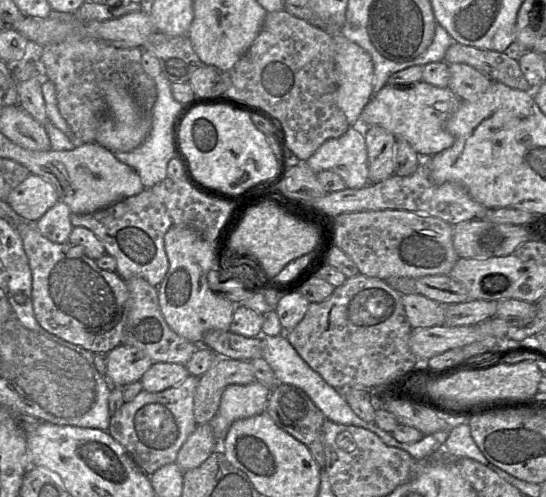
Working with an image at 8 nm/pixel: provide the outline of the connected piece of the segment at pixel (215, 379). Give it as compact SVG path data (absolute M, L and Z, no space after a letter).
M217 356L212 367L198 377L193 414L197 425L209 423L216 415L222 394L229 385L256 381L250 361Z

